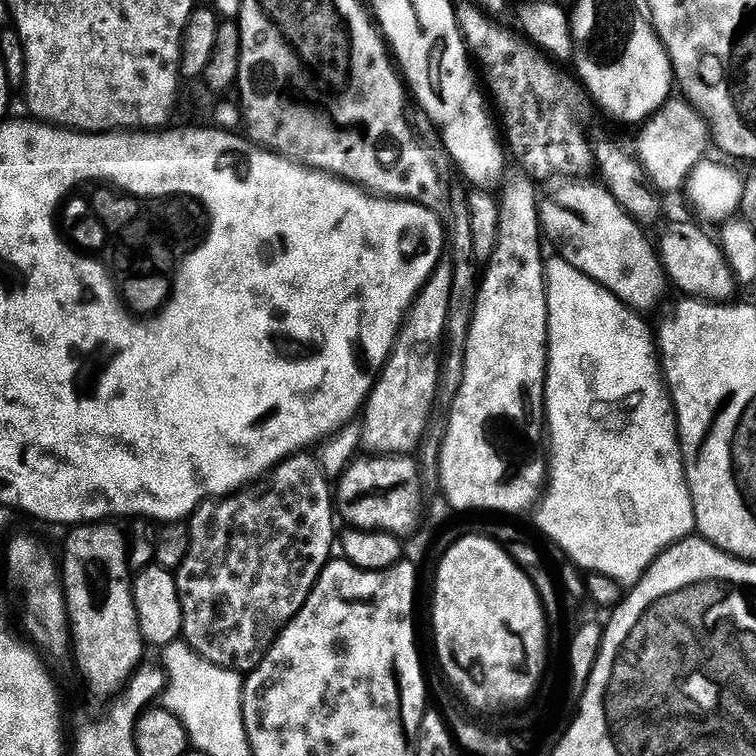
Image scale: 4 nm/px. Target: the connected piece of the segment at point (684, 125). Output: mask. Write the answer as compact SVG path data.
M670 98L664 107L660 108L640 130L642 131L636 149L634 149L638 162L640 163L645 177L649 183L656 188L659 193L681 191L688 181L689 174L697 167L707 156L705 156L709 146L712 146L711 128L707 120L700 114L695 107L685 99Z

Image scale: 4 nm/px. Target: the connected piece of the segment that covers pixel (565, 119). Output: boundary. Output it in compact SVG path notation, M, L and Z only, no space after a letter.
M475 3L456 4L456 21L464 36L464 43L468 46L471 59L479 67L480 64L484 67L483 83L486 88L486 83L488 83L487 91L490 96L490 91L492 91L491 99L494 104L494 99L496 99L496 104L500 107L498 120L502 128L502 123L504 123L505 132L503 128L502 136L511 155L513 152L520 159L517 160L519 167L523 168L536 182L548 180L551 176L560 176L556 178L587 177L588 171L593 171L594 168L594 144L593 141L590 142L584 137L580 115L583 114L584 107L590 104L588 93L571 75L568 77L564 72L556 72L557 65L544 52L537 50L531 43L525 42L519 35L516 37L510 29L503 28L496 20L499 19L493 18L483 8L476 7Z

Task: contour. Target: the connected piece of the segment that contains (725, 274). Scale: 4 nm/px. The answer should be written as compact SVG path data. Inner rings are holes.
M672 224L660 236L658 255L664 274L668 277L671 287L681 288L683 295L688 298L699 298L713 302L728 302L738 289L738 281L724 257L719 243L712 240L696 224Z

